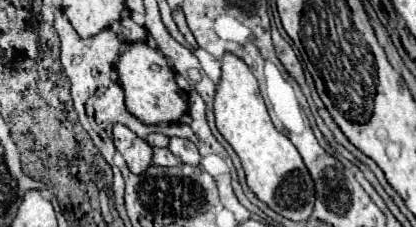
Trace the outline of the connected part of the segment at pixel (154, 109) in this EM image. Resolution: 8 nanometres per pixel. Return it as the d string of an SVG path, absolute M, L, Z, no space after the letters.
M133 42L131 48L121 54L117 70L119 84L125 90L127 110L143 124L177 122L187 112L187 94L177 86L169 60L157 48L149 48L145 42Z

